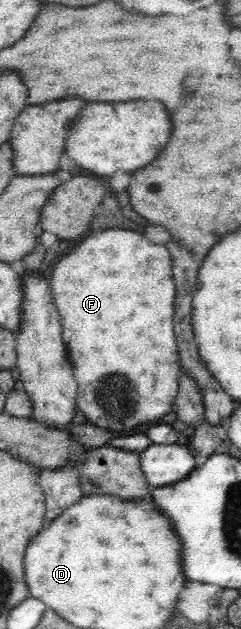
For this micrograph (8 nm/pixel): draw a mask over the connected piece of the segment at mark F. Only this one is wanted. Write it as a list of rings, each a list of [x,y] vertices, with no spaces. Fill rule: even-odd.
[[[109,228],[97,237],[89,233],[89,237],[55,265],[48,283],[51,283],[55,307],[61,315],[68,360],[79,385],[76,407],[87,423],[101,430],[132,430],[136,425],[156,421],[174,410],[180,361],[175,359],[171,321],[177,295],[175,287],[163,287],[173,285],[171,257],[165,245],[155,245],[135,231]]]

